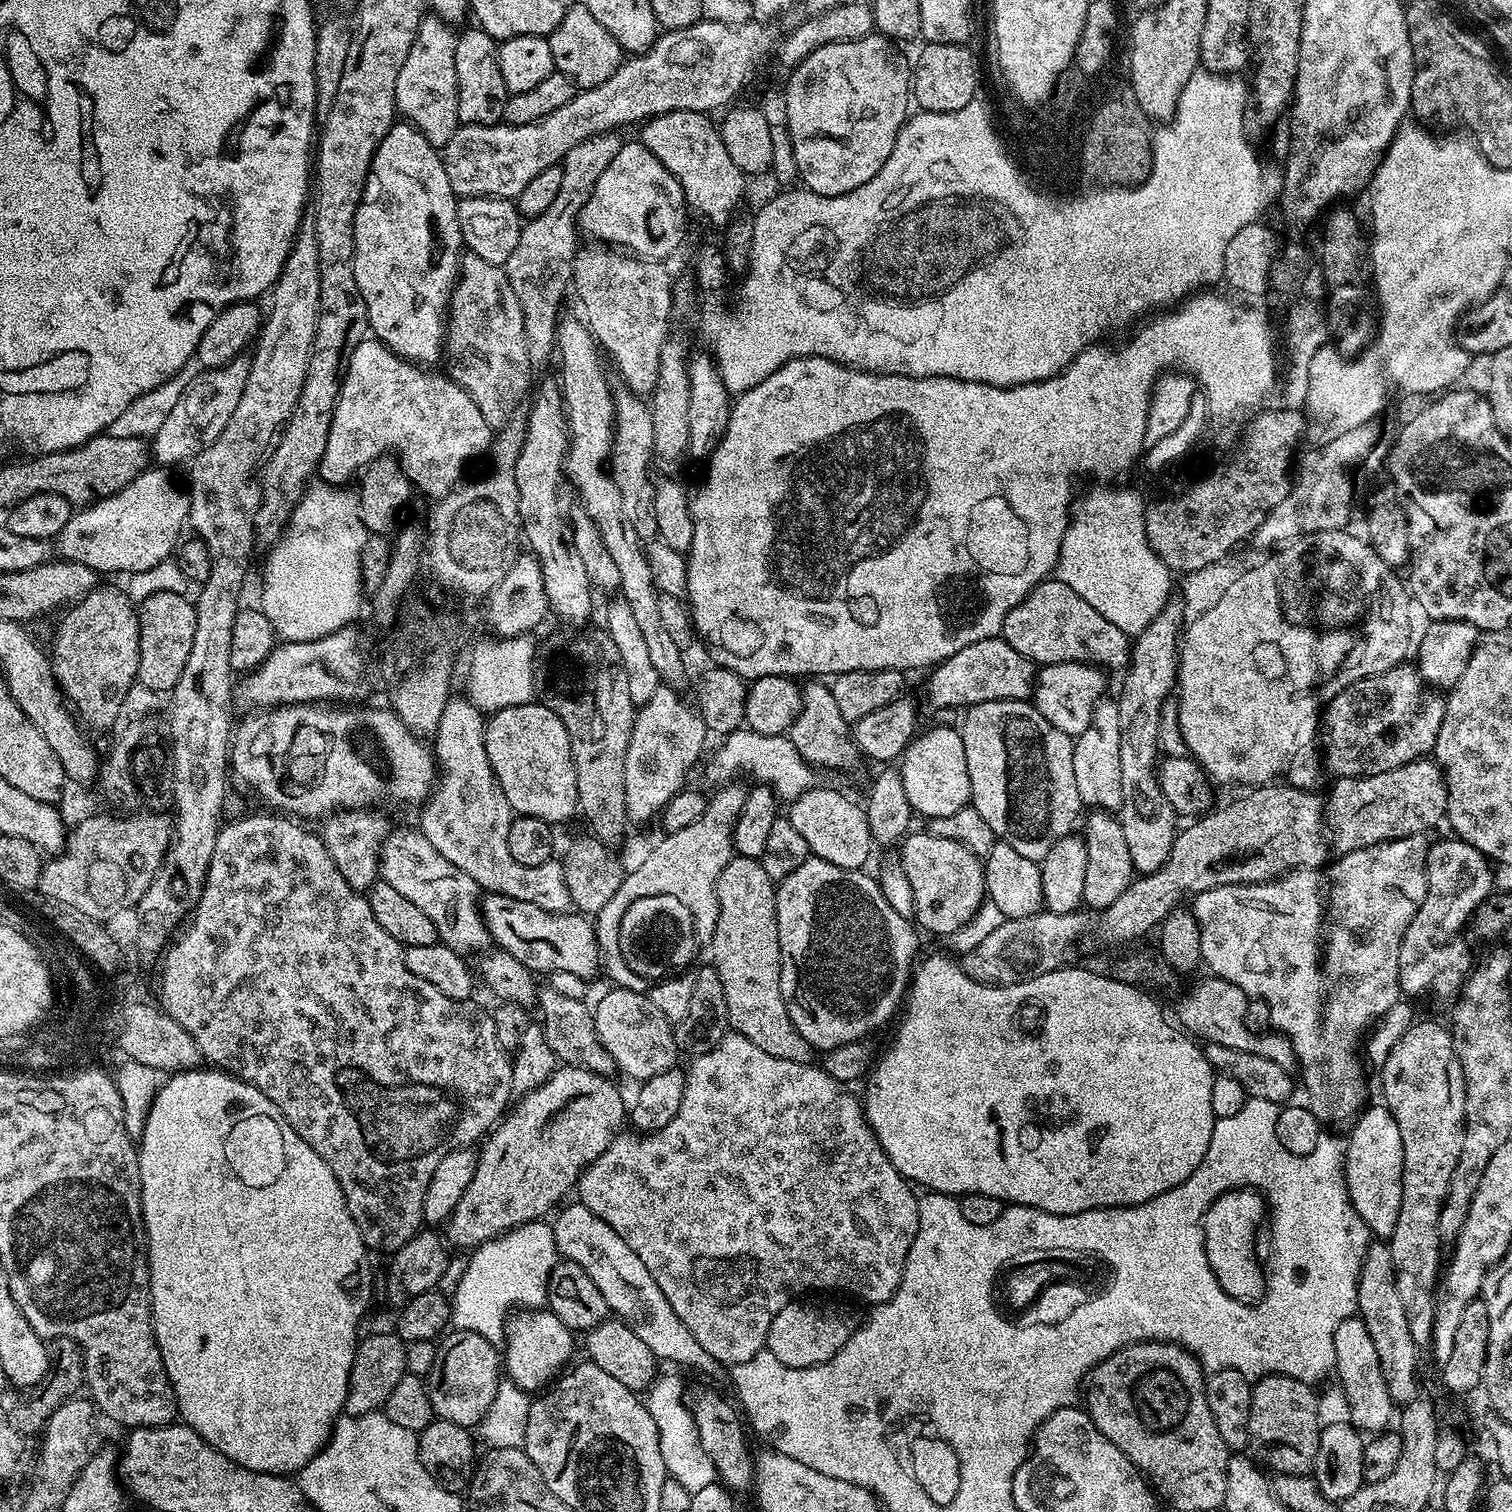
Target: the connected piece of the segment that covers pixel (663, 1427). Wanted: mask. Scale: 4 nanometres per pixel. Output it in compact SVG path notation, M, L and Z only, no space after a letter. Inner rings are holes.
M663 1376L653 1381L646 1394L646 1403L658 1427L659 1449L662 1450L665 1471L689 1492L697 1492L702 1487L715 1483L716 1471L709 1456L702 1450L681 1380L676 1376Z

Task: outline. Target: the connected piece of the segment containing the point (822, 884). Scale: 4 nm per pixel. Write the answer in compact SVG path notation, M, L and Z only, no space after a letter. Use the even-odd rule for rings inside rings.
M809 855L808 859L794 870L786 879L779 881L776 889L776 917L778 918L778 946L780 947L780 981L782 982L782 998L786 1010L790 1014L790 1022L806 1038L806 1042L814 1050L829 1050L834 1047L842 1046L844 1043L863 1040L871 1037L875 1028L880 1028L892 1015L897 1015L896 1007L903 1005L906 1000L906 993L910 987L910 981L914 971L914 965L917 963L916 956L916 932L913 921L907 916L898 914L890 902L882 894L879 883L867 876L867 871L853 870L834 866L822 858Z

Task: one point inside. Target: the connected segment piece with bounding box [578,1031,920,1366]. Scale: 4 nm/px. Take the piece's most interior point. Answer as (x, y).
(769, 1182)

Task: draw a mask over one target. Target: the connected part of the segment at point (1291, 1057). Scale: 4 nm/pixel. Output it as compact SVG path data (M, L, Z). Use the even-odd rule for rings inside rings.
M1215 974L1209 975L1207 978L1209 980L1198 981L1193 986L1192 992L1186 993L1181 998L1180 1005L1176 1008L1177 1014L1180 1015L1179 1023L1182 1025L1183 1031L1201 1041L1222 1046L1234 1046L1234 1050L1253 1052L1270 1058L1270 1062L1278 1062L1278 1066L1289 1070L1295 1069L1298 1061L1287 1036L1281 1036L1272 1030L1263 1034L1246 1030L1244 1025L1246 1006L1250 997L1238 986L1220 979Z

